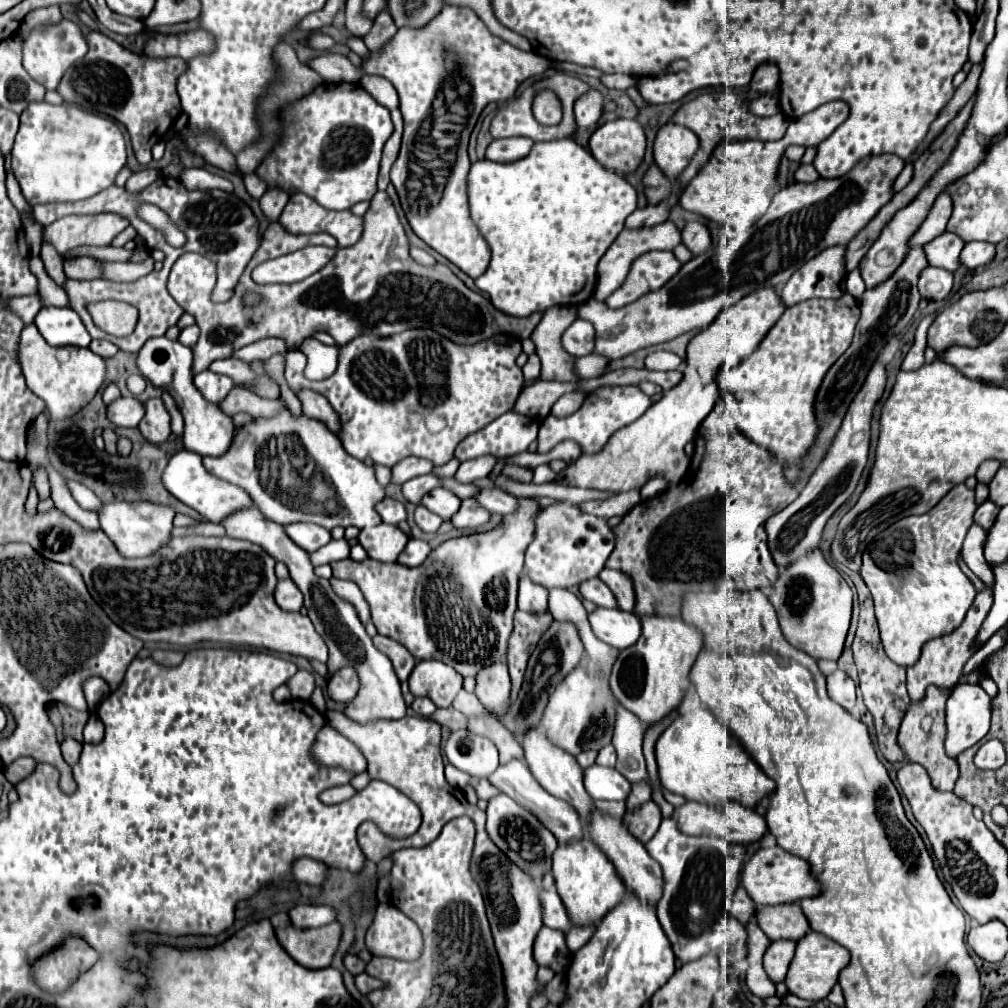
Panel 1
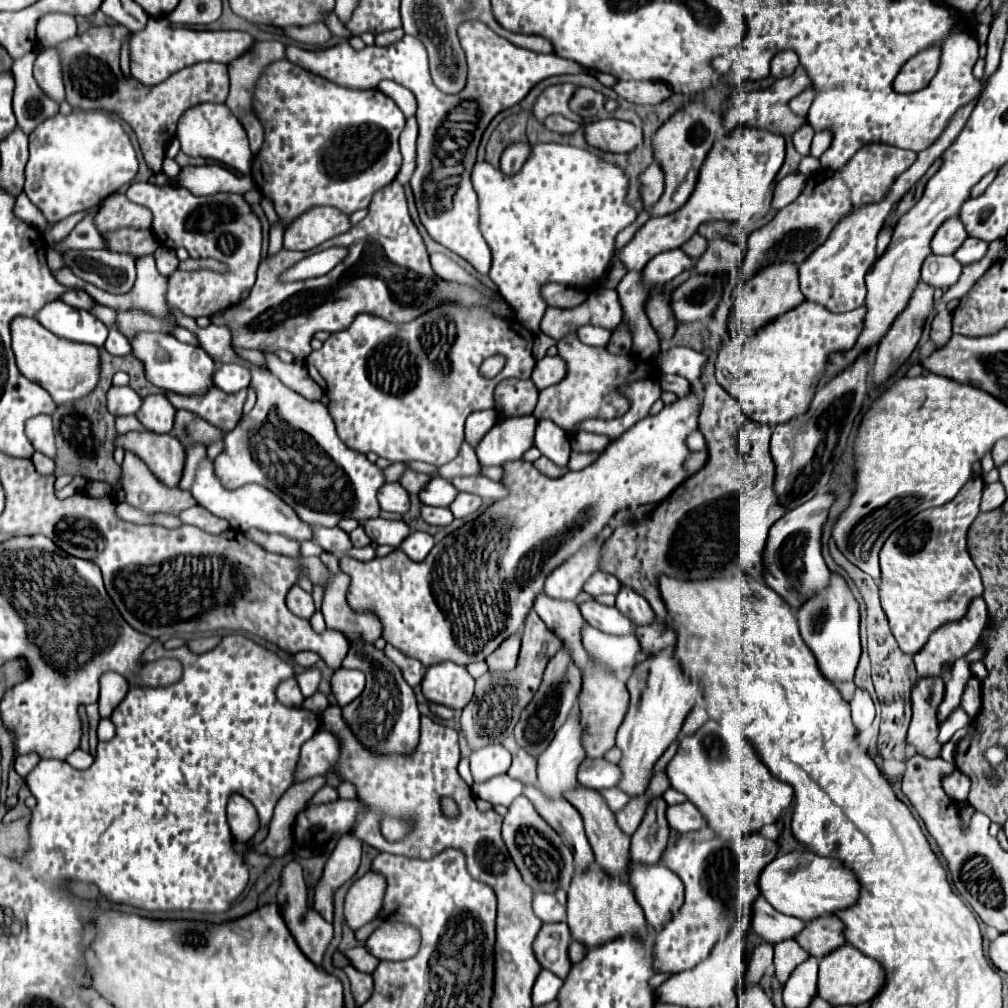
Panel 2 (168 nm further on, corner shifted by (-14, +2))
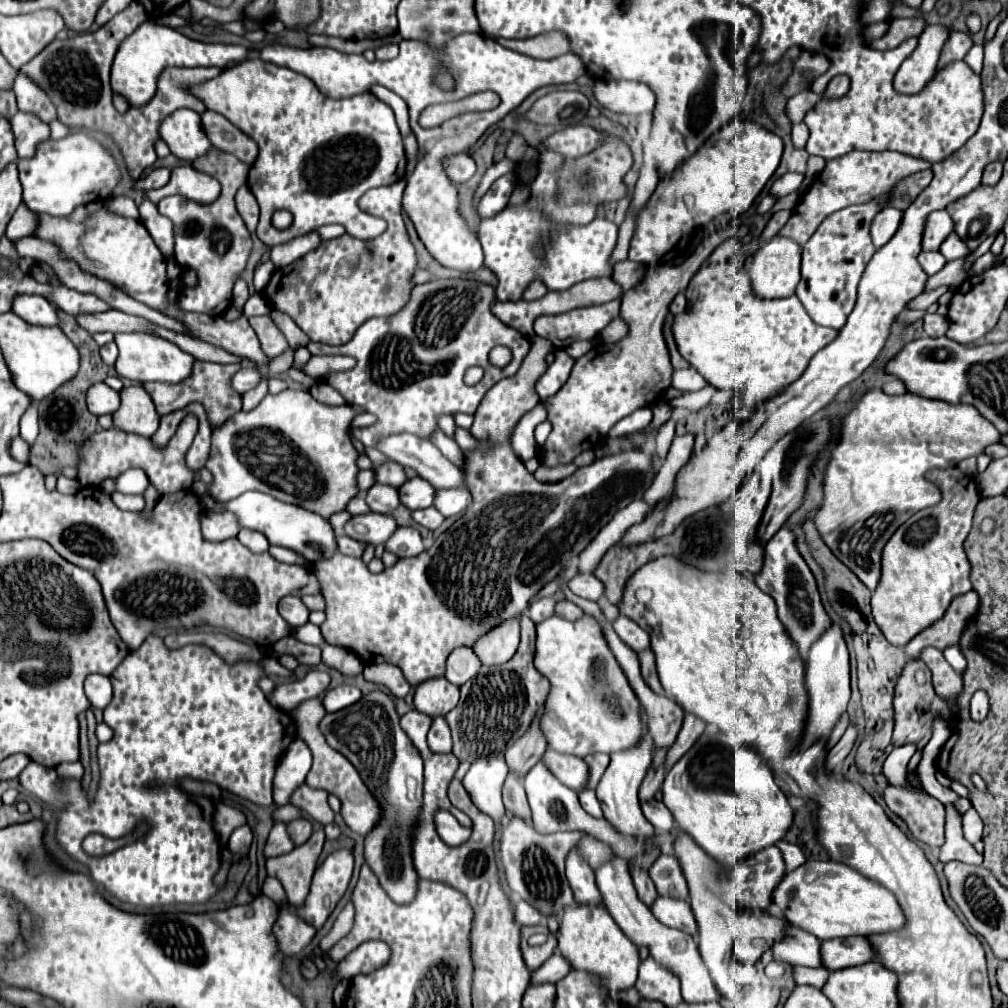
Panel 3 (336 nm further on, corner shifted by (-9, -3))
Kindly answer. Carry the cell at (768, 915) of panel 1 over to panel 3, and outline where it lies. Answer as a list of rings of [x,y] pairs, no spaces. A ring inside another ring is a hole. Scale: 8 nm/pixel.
[[[835,938],[833,942],[821,944],[823,966],[833,970],[843,970],[851,966],[861,966],[875,960],[875,950],[867,938]]]

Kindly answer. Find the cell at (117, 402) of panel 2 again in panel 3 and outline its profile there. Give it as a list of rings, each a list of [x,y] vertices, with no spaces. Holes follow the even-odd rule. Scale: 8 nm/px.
[[[97,382],[95,386],[89,386],[85,400],[95,416],[113,414],[113,410],[119,406],[119,392],[111,390],[105,382]]]

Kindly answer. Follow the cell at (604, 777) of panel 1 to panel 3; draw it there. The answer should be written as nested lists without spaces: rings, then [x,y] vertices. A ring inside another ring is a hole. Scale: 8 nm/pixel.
[[[547,750],[541,756],[541,762],[545,762],[545,766],[551,770],[551,774],[555,778],[559,778],[565,786],[569,786],[577,792],[585,788],[589,768],[581,758],[569,756],[569,754],[559,754],[555,750]]]

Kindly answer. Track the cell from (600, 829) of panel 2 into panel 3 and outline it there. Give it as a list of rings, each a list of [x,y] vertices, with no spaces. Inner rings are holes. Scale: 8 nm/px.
[[[615,856],[611,862],[603,864],[597,872],[597,886],[603,894],[603,904],[609,910],[609,914],[613,916],[613,920],[617,922],[617,926],[621,926],[621,930],[629,936],[629,940],[635,946],[647,946],[649,948],[649,956],[655,958],[663,968],[667,968],[669,972],[673,972],[679,978],[681,984],[681,996],[685,1002],[723,1002],[723,996],[719,994],[717,986],[713,984],[709,970],[705,966],[705,962],[699,956],[697,944],[695,940],[681,932],[681,930],[673,930],[667,926],[661,926],[661,922],[657,922],[657,918],[651,914],[651,910],[639,900],[627,862],[619,856]]]

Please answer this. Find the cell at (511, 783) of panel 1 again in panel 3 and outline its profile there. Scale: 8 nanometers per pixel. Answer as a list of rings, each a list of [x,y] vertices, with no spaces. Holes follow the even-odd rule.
[[[575,848],[569,852],[569,858],[567,858],[567,880],[575,894],[575,902],[603,906],[601,892],[595,884],[595,874],[587,866],[587,862],[581,860],[581,856]]]

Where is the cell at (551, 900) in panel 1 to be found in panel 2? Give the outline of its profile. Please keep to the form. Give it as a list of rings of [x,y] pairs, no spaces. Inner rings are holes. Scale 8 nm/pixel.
[[[552,893],[534,895],[534,913],[544,923],[558,923],[558,921],[566,919],[566,907]]]

